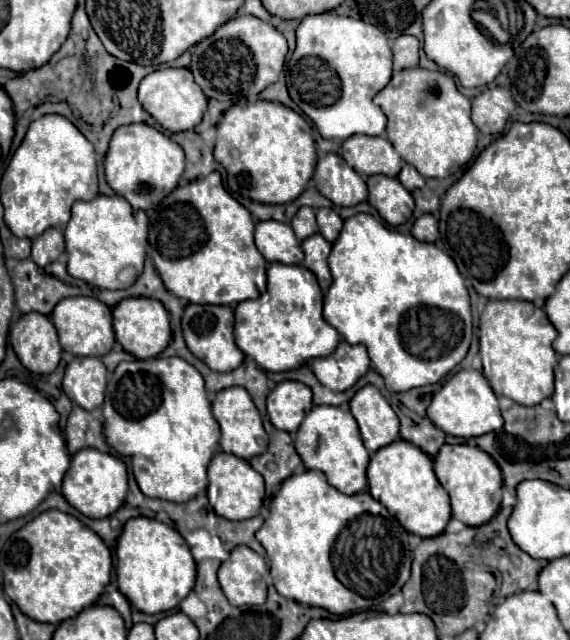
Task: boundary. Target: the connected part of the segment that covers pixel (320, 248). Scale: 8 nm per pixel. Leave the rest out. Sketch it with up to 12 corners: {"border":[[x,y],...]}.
{"border":[[314,234],[302,242],[304,266],[316,274],[320,288],[332,286],[328,268],[330,242]]}

